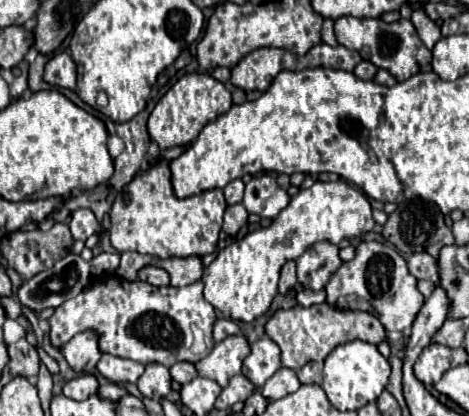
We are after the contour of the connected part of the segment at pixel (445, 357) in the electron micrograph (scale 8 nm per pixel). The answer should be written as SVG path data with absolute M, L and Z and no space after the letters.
M430 343L418 357L418 361L414 363L414 375L426 385L432 387L442 375L444 371L450 367L452 361L452 353L450 347L440 345L440 343Z

